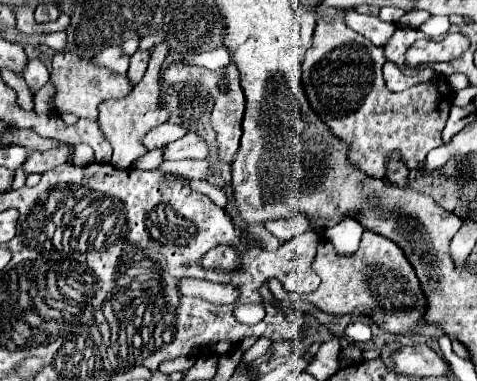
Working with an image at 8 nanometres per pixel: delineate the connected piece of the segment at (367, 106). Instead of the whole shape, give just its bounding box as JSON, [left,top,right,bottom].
[301,19,453,179]

